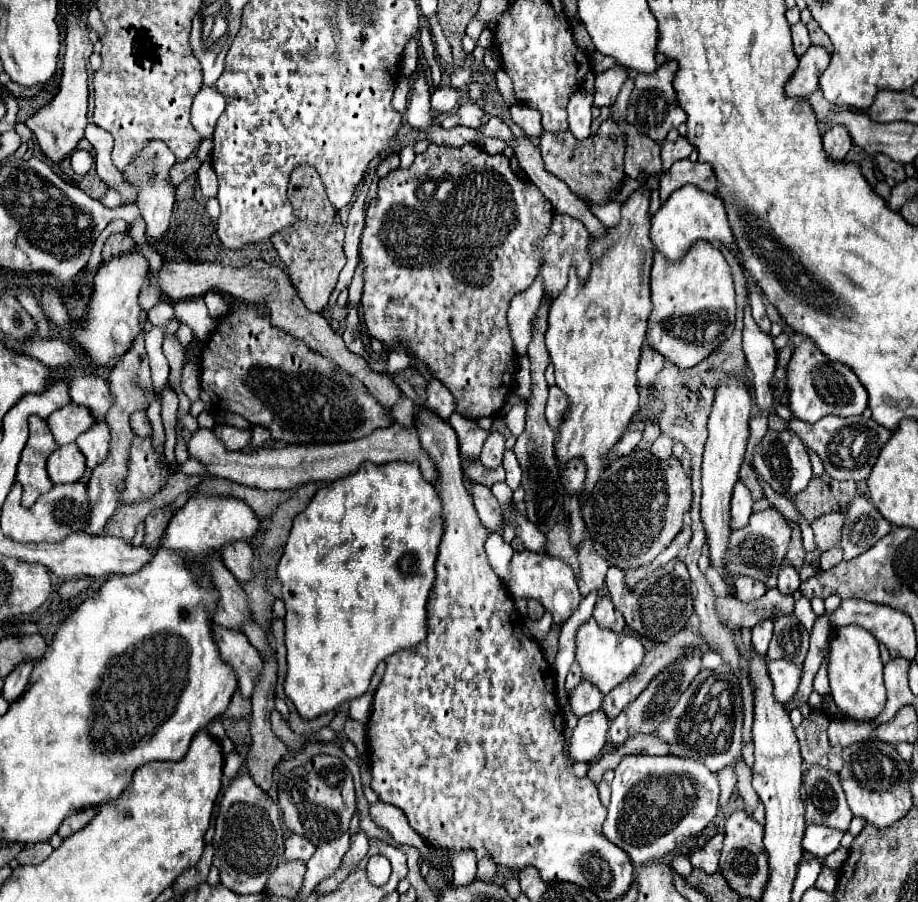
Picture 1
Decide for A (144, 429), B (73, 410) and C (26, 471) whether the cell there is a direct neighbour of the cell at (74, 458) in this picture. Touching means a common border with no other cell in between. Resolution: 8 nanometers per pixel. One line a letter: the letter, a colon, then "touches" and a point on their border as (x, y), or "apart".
A: apart
B: touches (67, 444)
C: touches (45, 466)

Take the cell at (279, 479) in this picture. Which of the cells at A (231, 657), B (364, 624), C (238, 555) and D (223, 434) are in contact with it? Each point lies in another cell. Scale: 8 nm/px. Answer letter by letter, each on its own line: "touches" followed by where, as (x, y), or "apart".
A: apart
B: touches (383, 463)
C: apart
D: touches (223, 443)

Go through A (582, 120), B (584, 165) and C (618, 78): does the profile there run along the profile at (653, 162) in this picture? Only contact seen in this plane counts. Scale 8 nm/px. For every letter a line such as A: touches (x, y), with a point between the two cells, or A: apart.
A: apart
B: touches (623, 159)
C: apart

